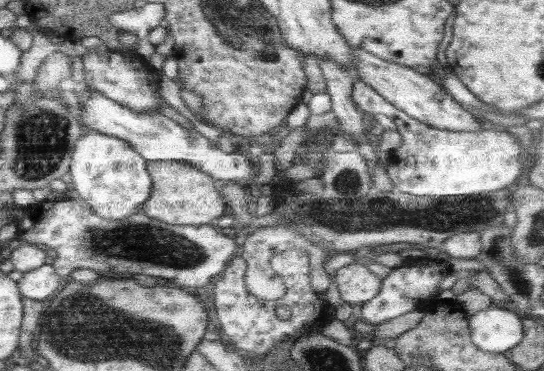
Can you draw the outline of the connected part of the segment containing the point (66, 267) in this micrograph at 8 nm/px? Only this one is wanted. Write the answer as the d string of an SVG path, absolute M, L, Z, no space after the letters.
M80 197L77 199L62 201L44 201L30 205L23 211L18 225L17 243L25 243L32 246L52 248L56 252L56 260L51 266L62 277L63 282L70 279L70 273L74 269L92 269L98 274L110 270L114 275L119 273L144 273L152 277L162 277L174 281L178 288L192 290L194 288L206 293L211 284L226 269L234 252L236 241L227 235L220 233L220 229L211 223L206 225L173 225L154 221L146 215L133 214L125 219L105 219L99 217Z

